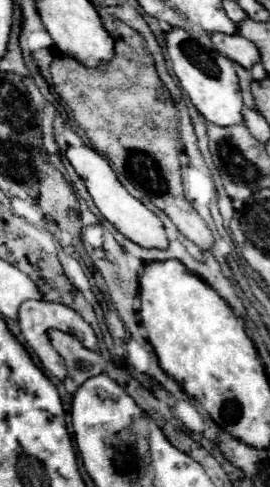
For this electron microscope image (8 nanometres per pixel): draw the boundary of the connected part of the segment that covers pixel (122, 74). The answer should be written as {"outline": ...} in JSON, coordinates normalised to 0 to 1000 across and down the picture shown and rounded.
{"outline":[[[374,35],[389,64],[426,84],[426,117],[359,138],[315,138],[285,121],[196,97],[189,162],[233,216],[270,228],[293,265],[315,269],[337,298],[396,322],[426,355],[470,363],[544,409],[589,425],[648,466],[744,511],[774,515],[789,483],[767,458],[678,400],[663,343],[663,228],[611,175],[596,170],[537,80],[426,35]]]}

